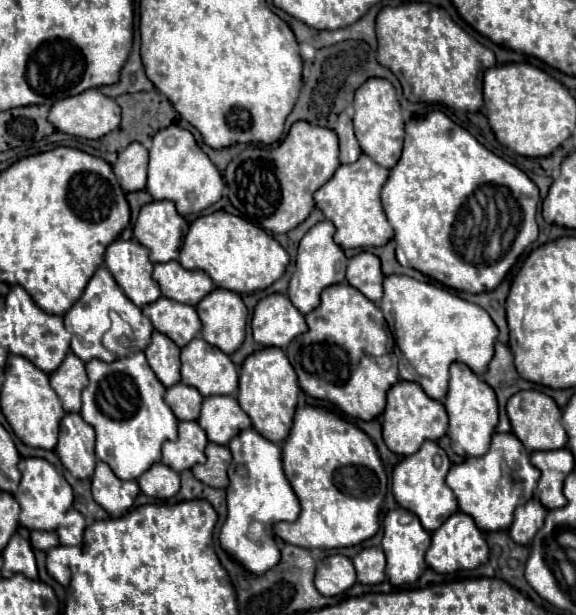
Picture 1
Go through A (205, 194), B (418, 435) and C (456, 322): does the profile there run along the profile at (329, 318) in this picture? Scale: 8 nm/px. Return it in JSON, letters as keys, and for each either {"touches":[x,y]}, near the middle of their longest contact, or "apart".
{"A":"apart","B":{"touches":[386,398]},"C":{"touches":[382,312]}}

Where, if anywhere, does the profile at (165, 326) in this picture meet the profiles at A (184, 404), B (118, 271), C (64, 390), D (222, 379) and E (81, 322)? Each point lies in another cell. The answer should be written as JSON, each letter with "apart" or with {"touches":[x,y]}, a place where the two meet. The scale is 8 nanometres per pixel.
{"A":"apart","B":{"touches":[151,302]},"C":"apart","D":{"touches":[190,342]},"E":{"touches":[147,318]}}

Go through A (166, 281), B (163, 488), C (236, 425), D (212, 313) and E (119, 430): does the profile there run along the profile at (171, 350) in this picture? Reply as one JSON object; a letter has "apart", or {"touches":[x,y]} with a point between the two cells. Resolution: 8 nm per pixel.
{"A":"apart","B":"apart","C":"apart","D":"apart","E":{"touches":[153,370]}}

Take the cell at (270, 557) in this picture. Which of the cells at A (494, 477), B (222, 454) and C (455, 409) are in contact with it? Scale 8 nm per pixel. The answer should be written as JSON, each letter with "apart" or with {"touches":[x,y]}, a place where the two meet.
{"A":"apart","B":{"touches":[228,466]},"C":"apart"}

